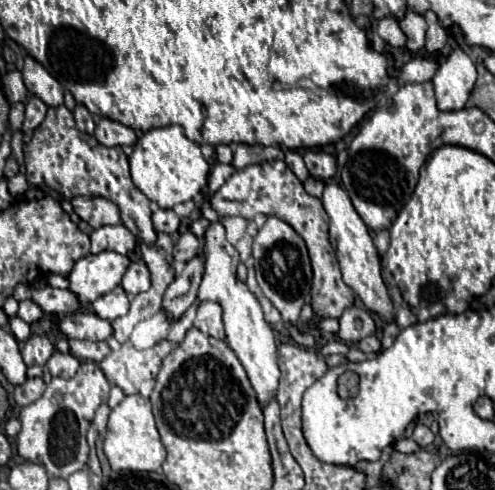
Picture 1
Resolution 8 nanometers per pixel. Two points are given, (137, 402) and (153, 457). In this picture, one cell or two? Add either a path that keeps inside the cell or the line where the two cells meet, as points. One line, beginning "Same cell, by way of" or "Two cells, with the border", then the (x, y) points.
Same cell, by way of (138, 431)

